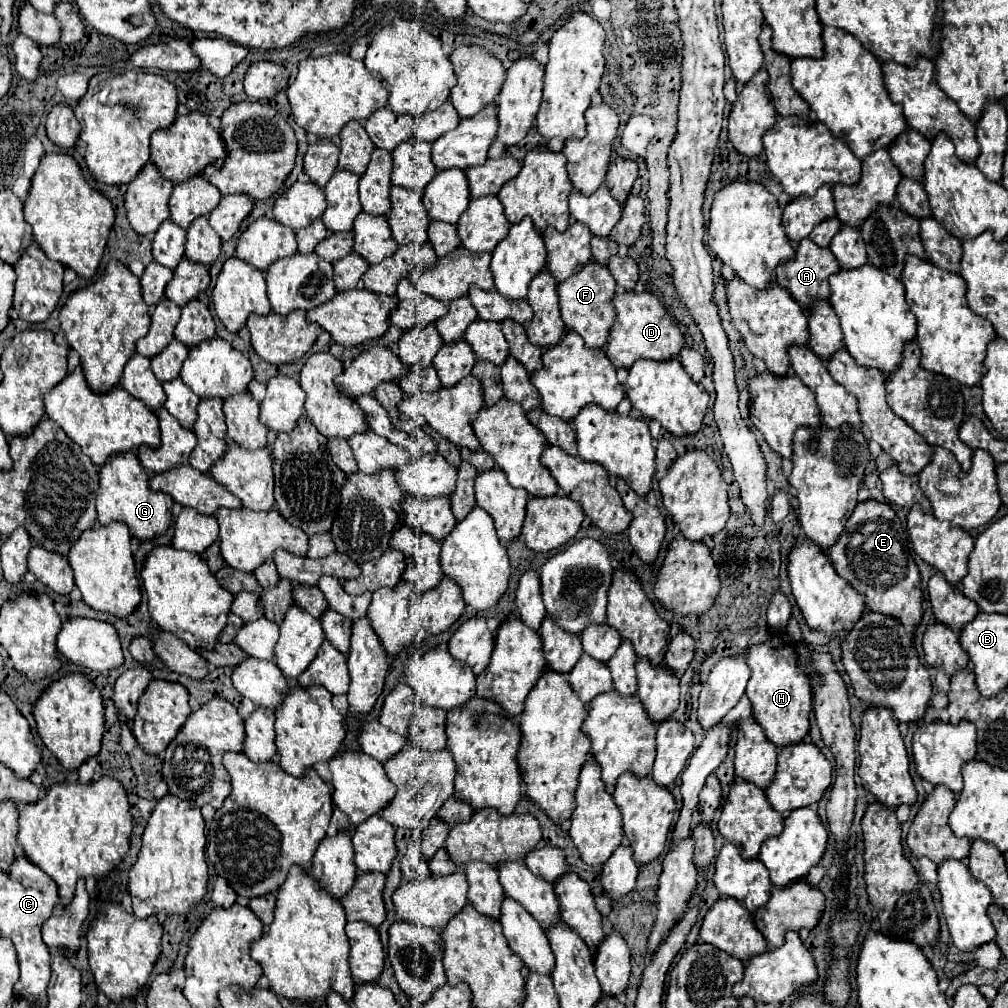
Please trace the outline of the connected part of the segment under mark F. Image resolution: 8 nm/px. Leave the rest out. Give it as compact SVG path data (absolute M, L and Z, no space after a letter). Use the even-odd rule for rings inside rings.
M588 261L564 283L558 283L562 319L572 331L576 331L586 341L586 347L606 345L608 331L616 319L616 309L610 303L614 291L616 291L616 281L612 279L612 273L608 271L606 265L600 265L596 261Z

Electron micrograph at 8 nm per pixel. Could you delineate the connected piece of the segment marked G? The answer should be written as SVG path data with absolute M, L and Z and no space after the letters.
M134 451L116 453L100 467L100 487L96 493L98 523L106 525L110 521L122 521L130 527L130 533L138 539L152 539L168 529L172 517L172 497L162 491L152 491L148 487L148 475L140 467L138 455Z

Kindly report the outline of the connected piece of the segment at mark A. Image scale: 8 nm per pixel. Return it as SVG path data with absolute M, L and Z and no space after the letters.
M808 237L802 239L796 247L796 255L790 261L784 261L778 265L776 269L776 283L780 283L782 287L786 287L792 297L804 307L808 309L812 305L812 301L818 299L828 299L830 295L830 287L828 287L828 277L832 273L836 273L840 269L836 257L832 255L832 251L828 247L816 247L816 243L812 243Z

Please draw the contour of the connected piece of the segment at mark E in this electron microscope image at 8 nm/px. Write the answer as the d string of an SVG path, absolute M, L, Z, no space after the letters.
M868 499L856 505L846 521L844 535L826 551L834 569L858 593L866 597L866 607L884 615L896 617L902 625L914 627L922 619L922 589L920 573L910 553L910 539L888 503Z

